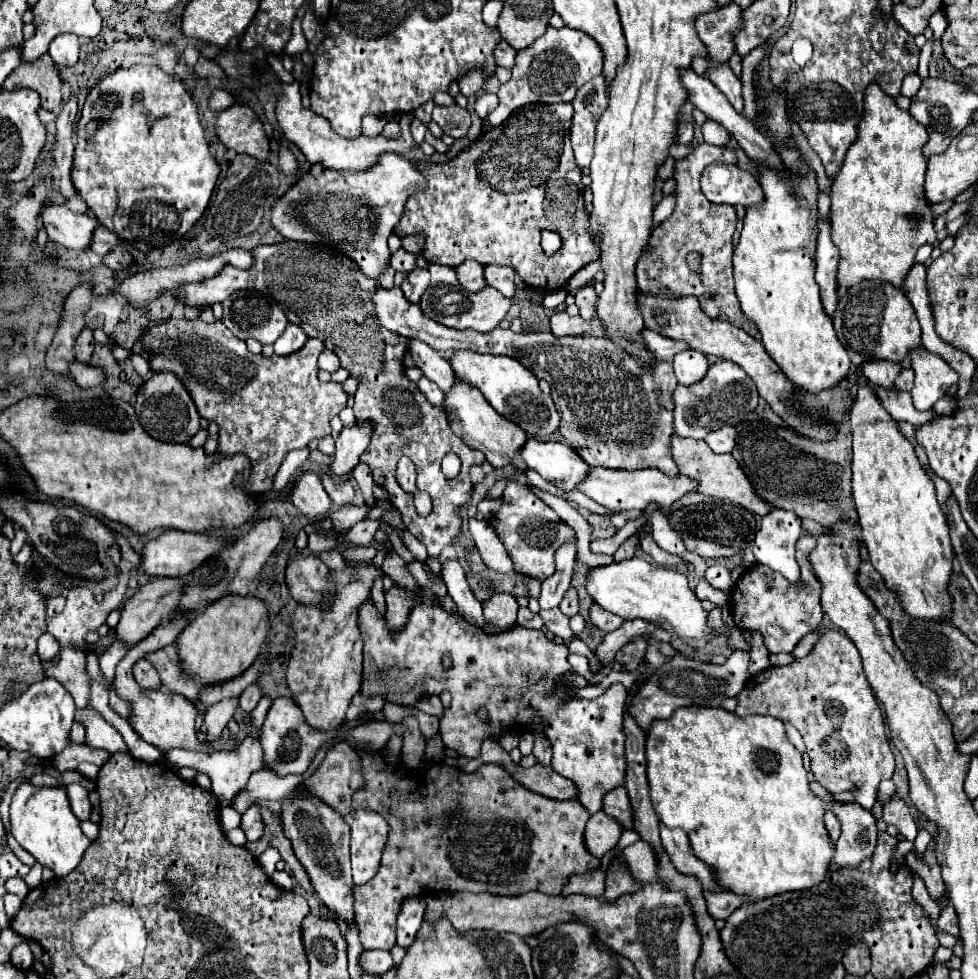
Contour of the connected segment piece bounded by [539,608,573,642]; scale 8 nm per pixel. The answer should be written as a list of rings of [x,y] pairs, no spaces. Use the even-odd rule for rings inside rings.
[[[559,608],[541,610],[539,614],[541,614],[547,630],[549,630],[553,636],[561,638],[563,642],[569,642],[569,640],[573,638],[573,632],[571,632],[571,628],[569,628],[569,618],[567,618]]]

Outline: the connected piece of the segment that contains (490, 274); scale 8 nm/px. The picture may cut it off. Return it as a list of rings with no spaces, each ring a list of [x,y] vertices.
[[[487,266],[485,268],[485,280],[489,286],[505,294],[505,298],[515,296],[515,270],[507,266]]]

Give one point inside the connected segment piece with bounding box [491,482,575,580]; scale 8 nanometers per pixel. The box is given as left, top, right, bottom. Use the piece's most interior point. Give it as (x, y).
(531, 531)

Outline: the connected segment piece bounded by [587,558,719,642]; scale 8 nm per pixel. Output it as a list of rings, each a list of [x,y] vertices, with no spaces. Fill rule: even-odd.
[[[631,558],[631,560],[613,562],[609,566],[595,568],[593,572],[587,574],[587,590],[589,596],[599,606],[621,616],[623,620],[643,618],[679,636],[685,642],[709,640],[719,632],[717,628],[709,626],[709,618],[707,618],[709,612],[703,610],[701,600],[689,588],[689,580],[685,574],[673,568],[653,566],[643,558]]]

